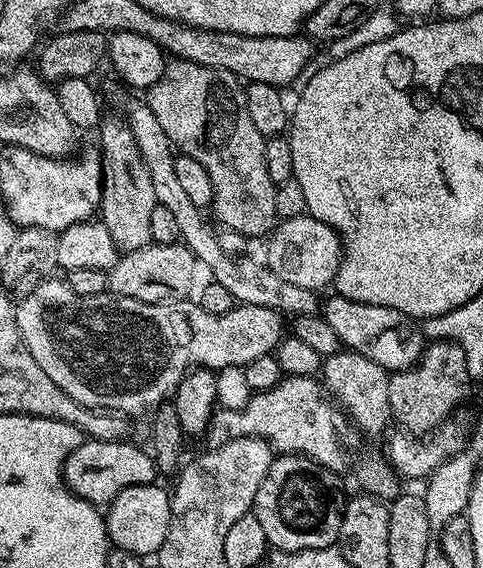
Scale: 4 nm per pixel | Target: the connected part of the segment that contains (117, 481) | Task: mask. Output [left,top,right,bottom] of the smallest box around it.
[62,440,159,507]

